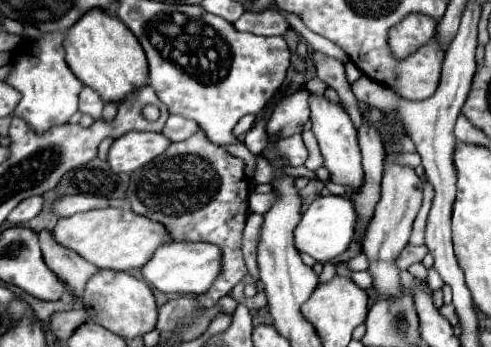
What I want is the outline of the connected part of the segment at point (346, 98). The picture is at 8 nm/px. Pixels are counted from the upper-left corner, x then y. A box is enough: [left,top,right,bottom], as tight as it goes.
[312,51,361,130]

